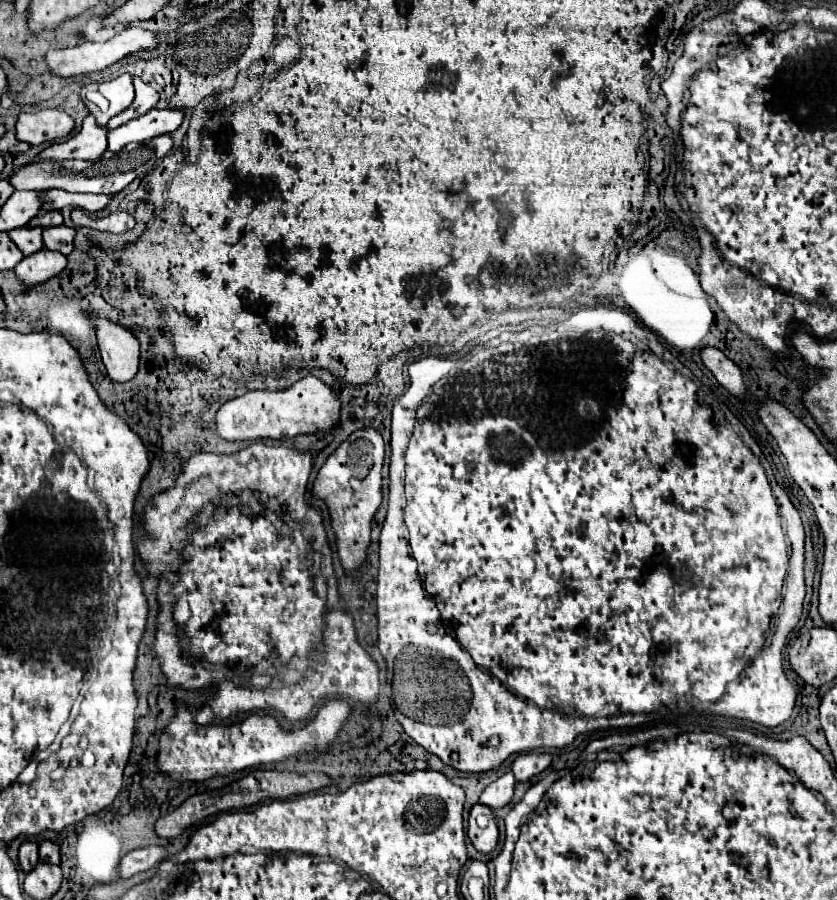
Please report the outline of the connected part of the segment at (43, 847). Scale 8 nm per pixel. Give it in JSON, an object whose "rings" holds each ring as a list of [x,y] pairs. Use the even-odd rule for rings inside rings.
{"rings":[[[42,840],[40,842],[40,862],[60,864],[60,850],[58,850],[56,842],[52,842],[52,840]]]}

